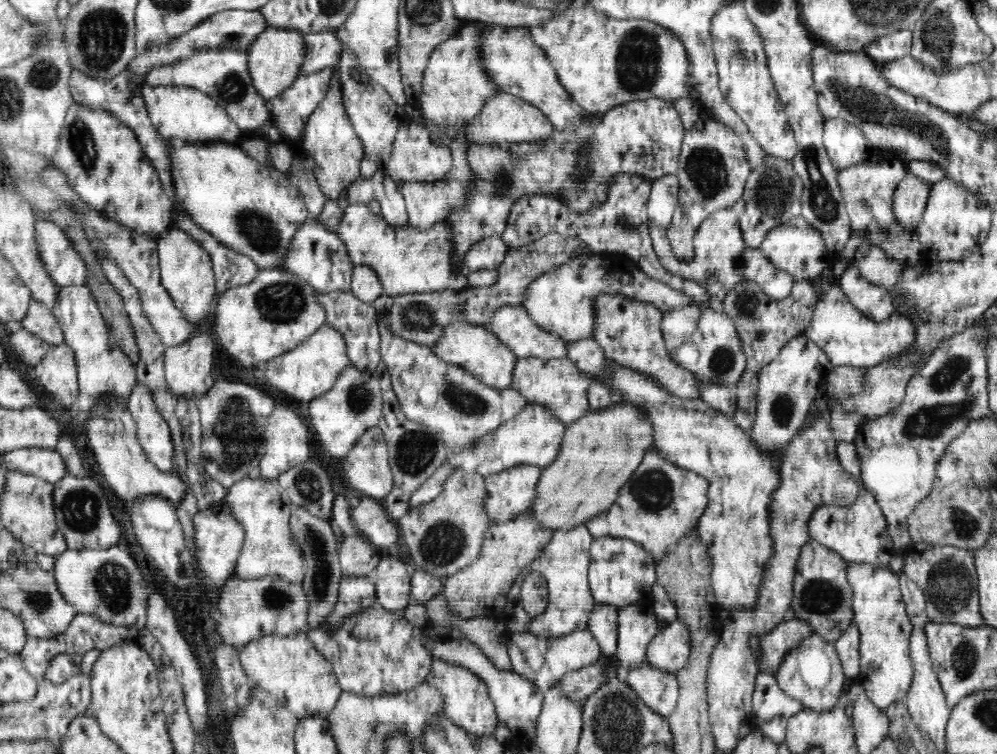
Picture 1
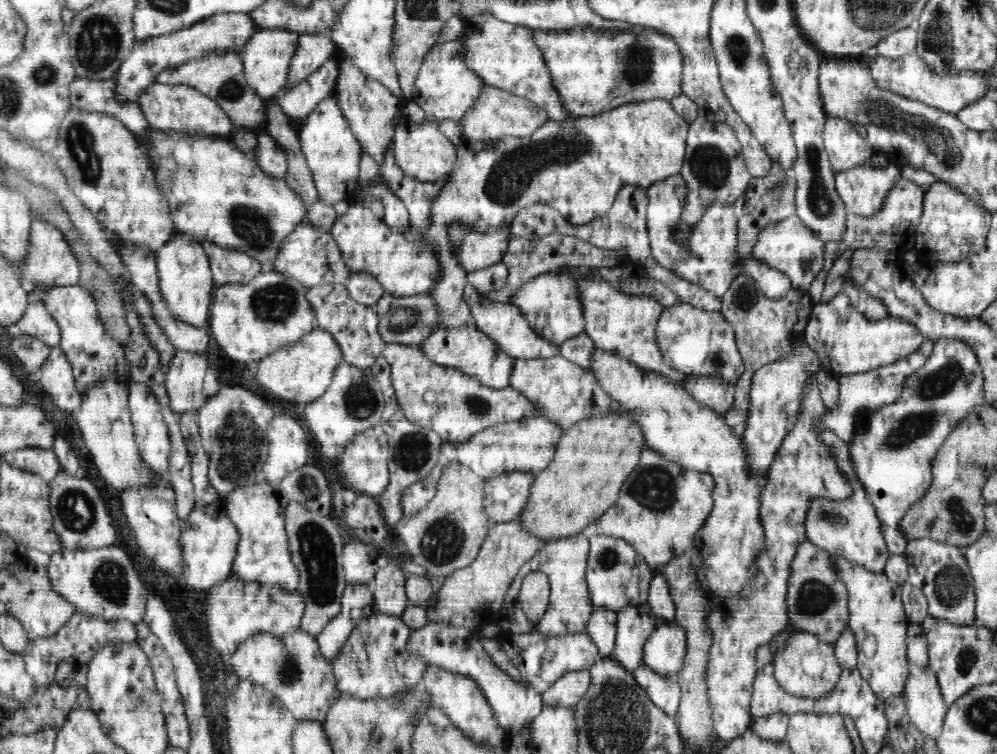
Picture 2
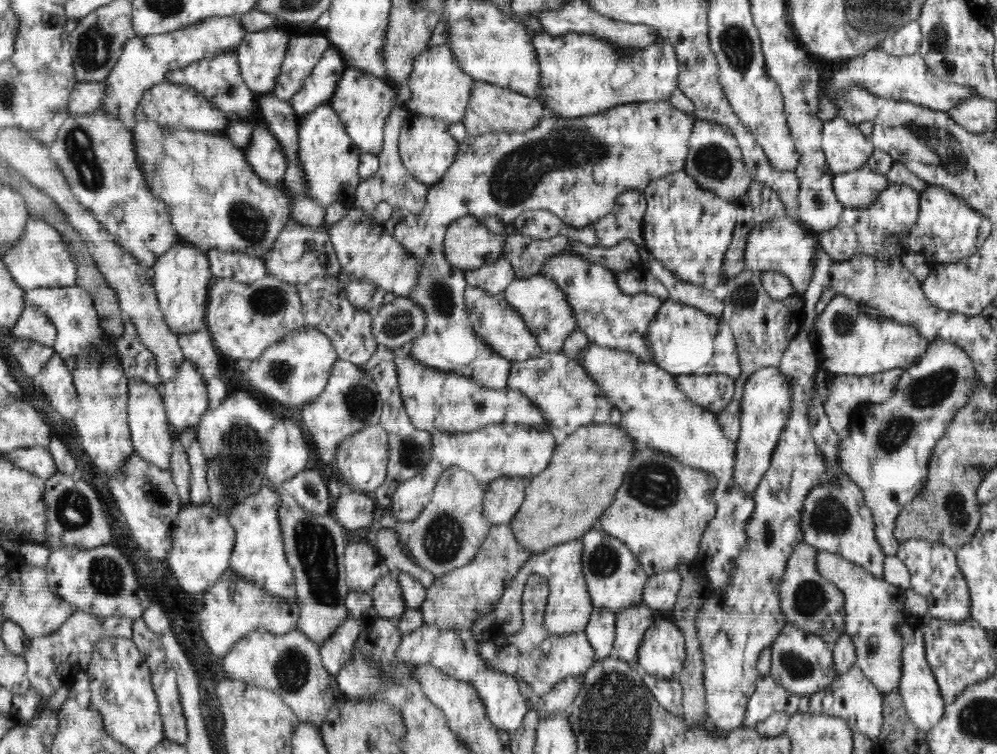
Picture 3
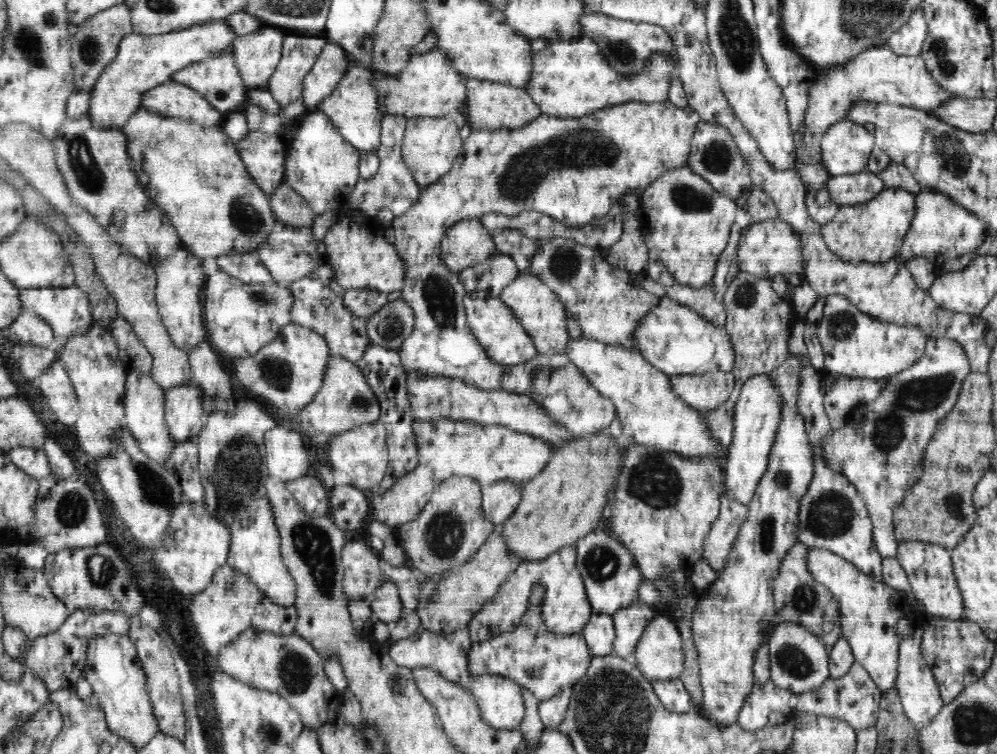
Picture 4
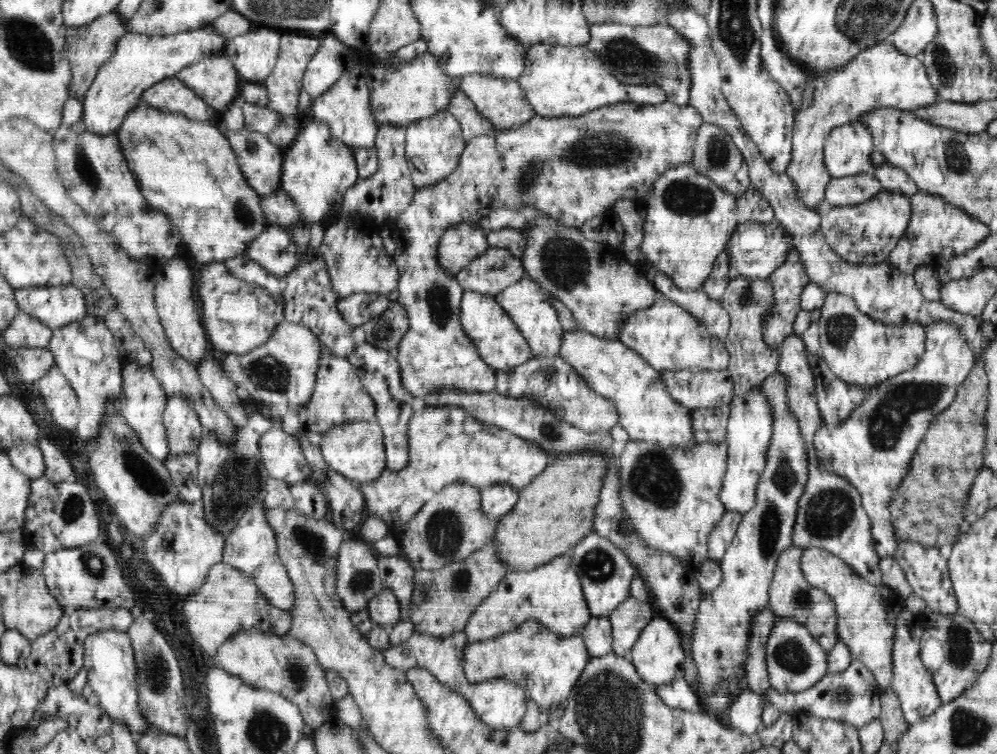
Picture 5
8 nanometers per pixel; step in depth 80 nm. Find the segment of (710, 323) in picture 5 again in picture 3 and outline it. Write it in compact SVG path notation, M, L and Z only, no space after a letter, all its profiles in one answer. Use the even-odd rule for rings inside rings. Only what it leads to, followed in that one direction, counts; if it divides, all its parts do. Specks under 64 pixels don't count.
M674 278L674 290L670 298L678 303L687 304L694 308L699 308L702 312L712 315L720 315L724 310L724 303L714 297L712 291L706 290L701 285L693 285L683 280Z

